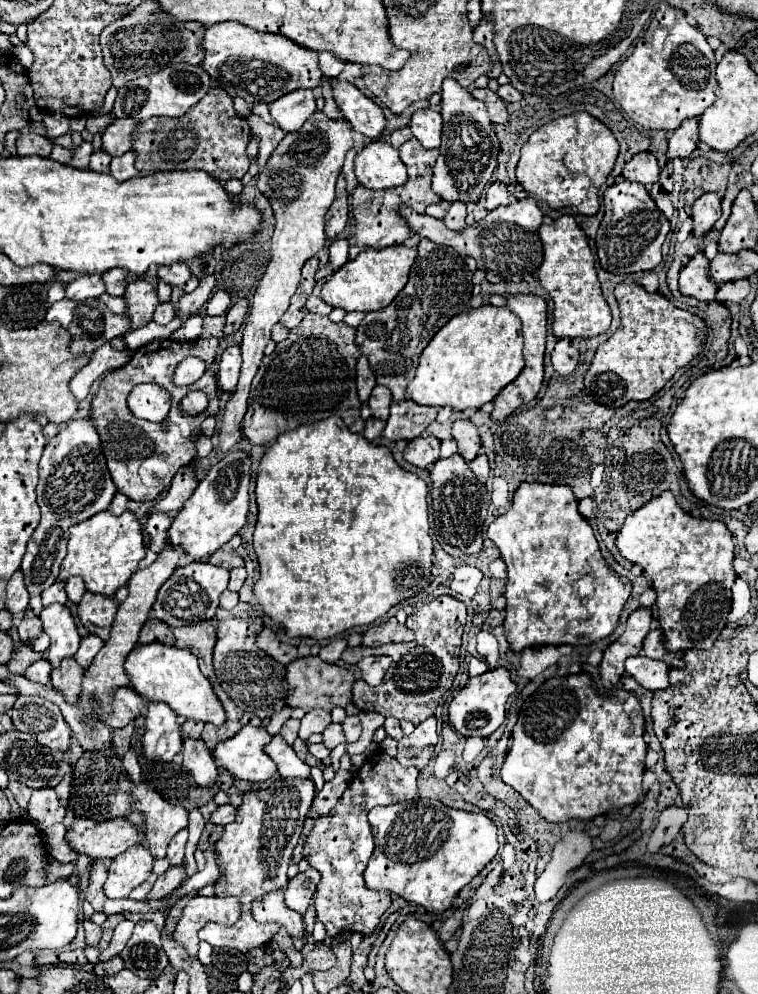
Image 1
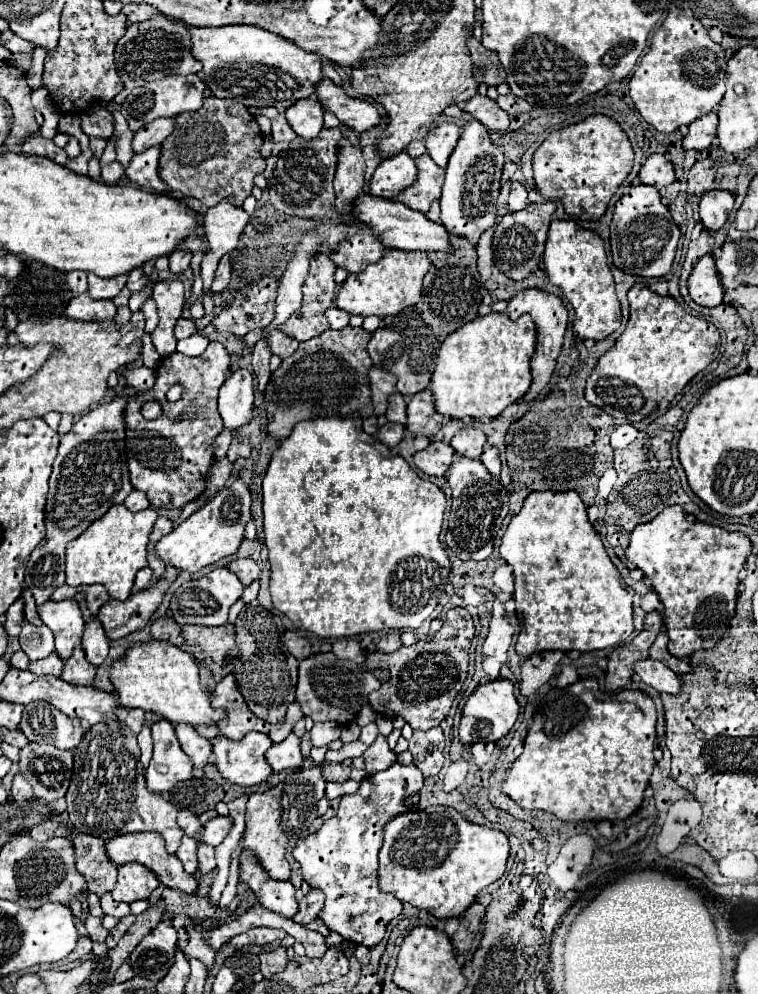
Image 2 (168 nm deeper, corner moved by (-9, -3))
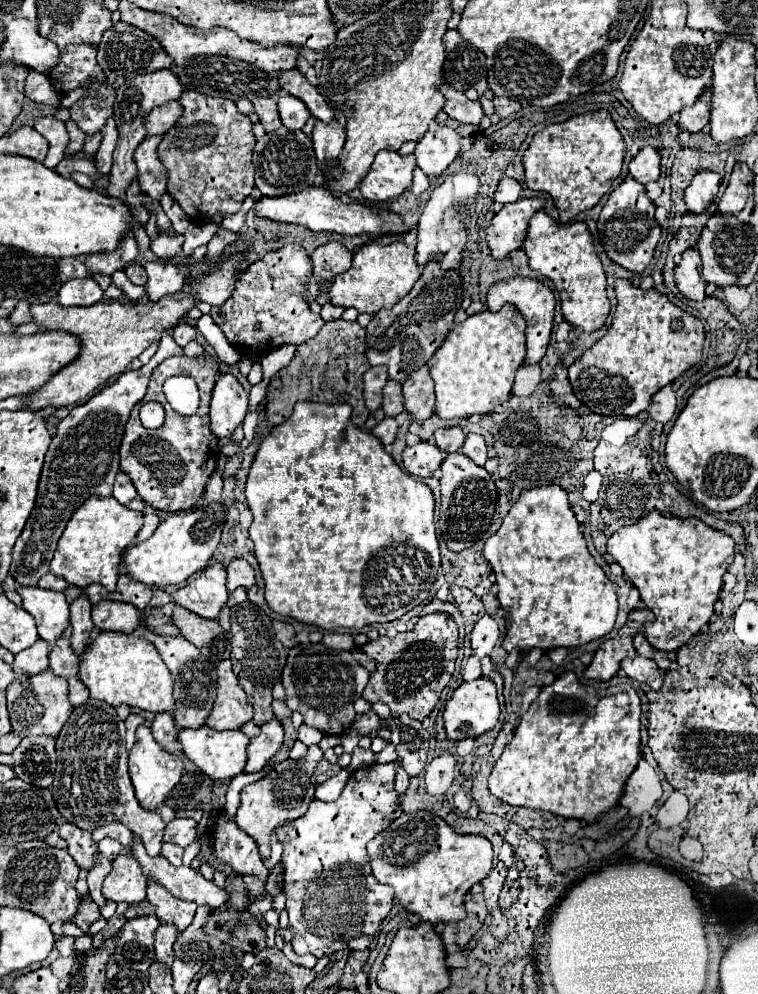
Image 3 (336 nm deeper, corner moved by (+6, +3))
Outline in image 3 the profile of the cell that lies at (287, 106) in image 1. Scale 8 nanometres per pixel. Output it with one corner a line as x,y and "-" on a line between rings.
288,93
278,97
278,113
284,127
288,129
302,129
304,123
310,119
310,111
306,109
306,105
298,97

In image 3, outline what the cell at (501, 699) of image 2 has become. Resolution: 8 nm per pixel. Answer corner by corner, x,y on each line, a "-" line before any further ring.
480,677
468,683
462,683
454,695
448,699
446,709
444,709
444,727
446,727
446,737
452,741
460,741
466,737
480,737
482,733
494,729
500,717
500,703
496,695
496,685
494,681

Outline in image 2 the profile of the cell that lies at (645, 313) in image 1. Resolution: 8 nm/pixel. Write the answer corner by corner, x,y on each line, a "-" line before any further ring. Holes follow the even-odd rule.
637,283
627,293
631,315
615,345
599,357
585,385
585,399
607,415
643,421
661,401
673,401
683,387
715,361
719,331
713,323
689,315
673,297
661,297
-
617,379
625,383
617,383

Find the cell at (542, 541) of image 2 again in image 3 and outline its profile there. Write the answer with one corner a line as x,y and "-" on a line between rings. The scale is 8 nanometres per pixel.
560,485
522,491
514,507
504,517
500,529
484,543
484,557
496,573
498,599
506,613
506,637
502,641
506,651
534,647
550,651
556,647
578,647
612,631
618,613
618,585
606,577
590,555
580,523
576,521
566,491

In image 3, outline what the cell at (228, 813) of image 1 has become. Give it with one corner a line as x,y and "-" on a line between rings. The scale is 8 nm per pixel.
174,819
166,825
164,841
172,841
180,847
190,845
198,837
198,823
194,819

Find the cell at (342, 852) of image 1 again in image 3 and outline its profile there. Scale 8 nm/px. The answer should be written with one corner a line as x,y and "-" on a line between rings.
400,761
380,765
374,763
370,769
356,769
340,799
324,803
314,799
300,819
282,825
276,829
280,843
284,845
282,865
284,865
284,893
286,909
290,915
290,929
294,931
292,947
298,955
312,953
316,957
330,955
340,949
368,949
380,921
390,913
394,891
388,885
380,885
368,867
366,843
374,839
380,831
390,825
390,815
400,807
400,799
394,791
394,773
400,767

